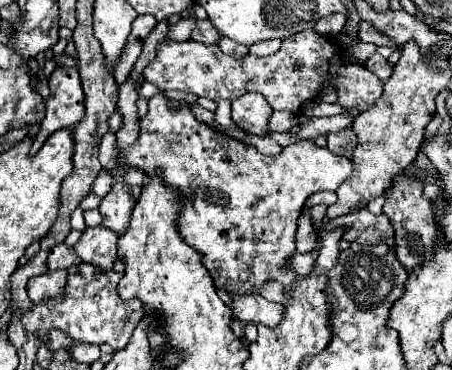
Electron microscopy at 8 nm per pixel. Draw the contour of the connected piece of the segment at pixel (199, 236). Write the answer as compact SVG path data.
M164 95L150 99L150 109L140 121L140 135L134 145L120 153L128 167L134 167L148 177L160 177L164 185L184 193L178 211L178 231L182 239L202 255L202 263L210 271L214 285L228 293L258 293L260 285L274 279L288 289L296 275L284 269L286 259L294 255L294 235L304 201L316 191L336 191L352 173L352 163L346 157L334 155L330 149L320 149L312 141L298 141L286 147L278 157L262 155L256 147L236 141L212 127L200 123L188 107L172 111Z

